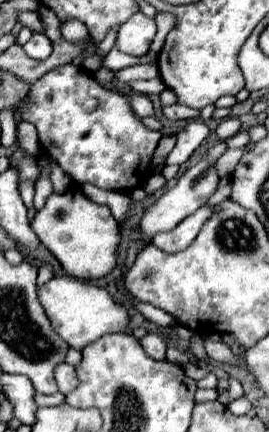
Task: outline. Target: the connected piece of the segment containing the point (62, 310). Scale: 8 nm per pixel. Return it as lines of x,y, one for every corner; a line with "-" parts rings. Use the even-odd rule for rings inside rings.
55,276
47,284
39,288
39,300
45,308
53,328
57,334
71,346
81,350
89,342
111,334
111,332
127,332
131,316
123,304
119,304
105,288
93,286
85,280
77,280
71,276

